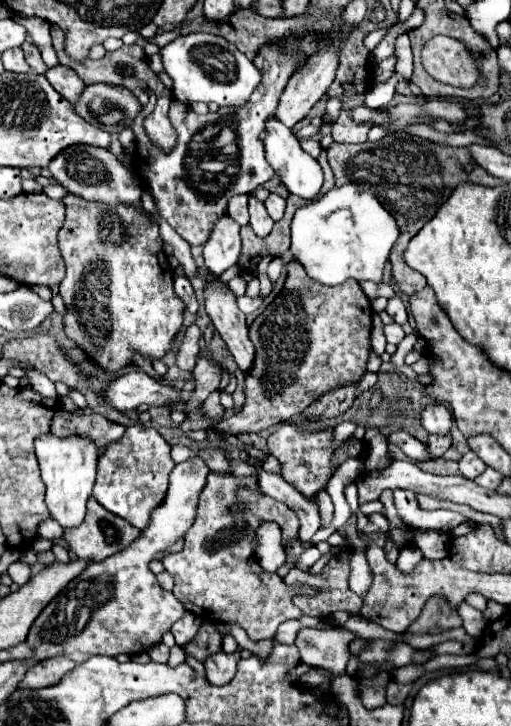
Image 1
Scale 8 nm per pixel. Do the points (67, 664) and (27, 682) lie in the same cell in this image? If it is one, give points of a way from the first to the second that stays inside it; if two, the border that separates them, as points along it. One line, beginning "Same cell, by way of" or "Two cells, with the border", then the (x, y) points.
Same cell, by way of (47, 672)

